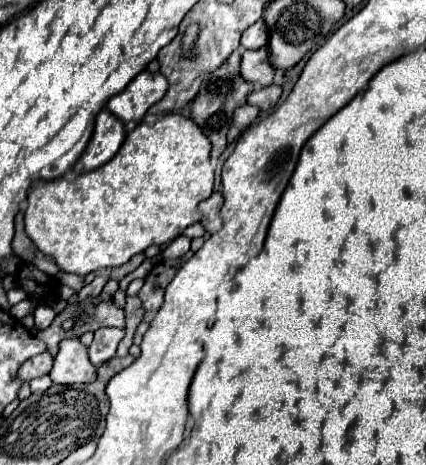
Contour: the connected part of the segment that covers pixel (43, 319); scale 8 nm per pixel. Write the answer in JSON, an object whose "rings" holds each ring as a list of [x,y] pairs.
{"rings":[[[38,305],[34,311],[34,321],[36,321],[38,329],[48,329],[50,323],[54,321],[54,317],[56,317],[56,311],[46,305]]]}

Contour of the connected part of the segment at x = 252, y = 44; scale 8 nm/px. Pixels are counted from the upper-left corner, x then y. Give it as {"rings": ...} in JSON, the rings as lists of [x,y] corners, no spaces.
{"rings":[[[262,19],[244,31],[242,45],[244,45],[244,49],[260,49],[260,47],[268,45],[268,31],[266,31],[266,23]]]}

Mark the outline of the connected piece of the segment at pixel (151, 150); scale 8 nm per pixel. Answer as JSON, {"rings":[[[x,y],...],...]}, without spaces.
{"rings":[[[168,113],[164,115],[162,119],[158,119],[154,125],[148,125],[148,123],[138,123],[138,127],[134,131],[128,133],[126,141],[122,143],[120,151],[116,153],[116,157],[108,163],[108,165],[102,165],[98,169],[94,169],[92,173],[82,173],[78,175],[74,181],[66,181],[64,177],[62,179],[56,179],[56,181],[40,181],[28,195],[28,211],[26,211],[26,233],[28,237],[36,243],[36,247],[46,253],[46,255],[52,255],[54,261],[58,263],[58,267],[66,273],[76,273],[76,275],[88,275],[90,271],[98,271],[98,269],[106,269],[106,267],[118,267],[118,265],[124,265],[128,263],[134,255],[142,253],[146,247],[150,245],[164,245],[164,243],[170,243],[172,239],[176,239],[178,235],[184,233],[186,227],[194,225],[200,221],[198,217],[198,203],[208,199],[212,195],[212,185],[214,185],[214,169],[210,165],[210,139],[200,131],[200,127],[196,127],[196,123],[192,123],[190,117],[182,117],[178,113]]]}

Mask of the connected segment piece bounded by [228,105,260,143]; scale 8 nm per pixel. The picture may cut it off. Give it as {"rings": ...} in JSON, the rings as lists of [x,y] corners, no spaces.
{"rings":[[[242,105],[242,107],[238,107],[234,111],[234,121],[232,121],[230,131],[228,131],[228,141],[230,143],[236,141],[256,121],[258,113],[260,113],[260,109],[254,107],[254,105]]]}

